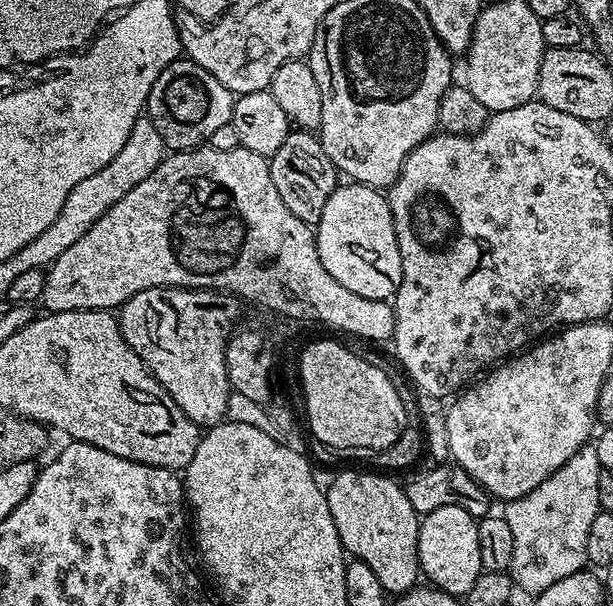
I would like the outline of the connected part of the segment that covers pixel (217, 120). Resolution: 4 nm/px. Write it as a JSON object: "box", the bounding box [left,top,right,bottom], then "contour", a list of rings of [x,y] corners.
{"box":[147,56,235,151],"contour":[[[182,56],[177,61],[167,64],[159,72],[159,80],[149,93],[147,116],[159,128],[166,147],[170,151],[192,150],[208,143],[211,132],[223,128],[223,124],[233,121],[233,103],[235,96],[207,68],[190,62]]]}

